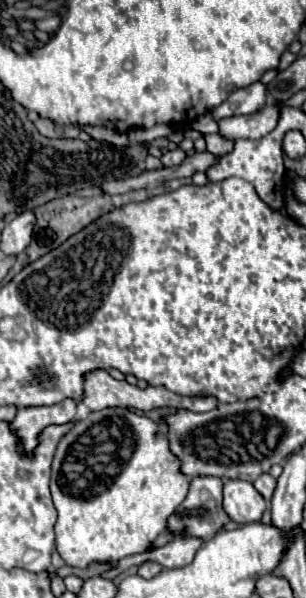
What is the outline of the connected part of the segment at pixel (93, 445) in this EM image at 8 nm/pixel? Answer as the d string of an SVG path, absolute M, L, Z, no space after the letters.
M105 408L87 418L59 440L51 468L51 496L59 512L55 524L57 552L69 566L85 568L91 562L117 562L131 554L141 554L167 530L171 512L185 500L191 478L179 472L179 460L167 444L167 434L157 422L127 408Z

